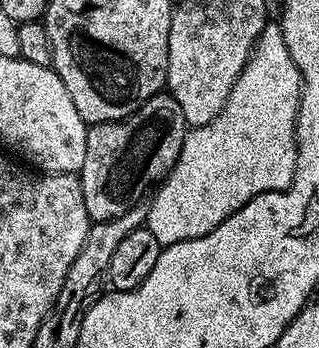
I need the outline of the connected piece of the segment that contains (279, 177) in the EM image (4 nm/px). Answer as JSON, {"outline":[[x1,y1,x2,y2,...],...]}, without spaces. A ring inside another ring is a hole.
{"outline":[[277,22,266,23,223,110,219,110,219,114,209,124,190,127,186,131,183,150,179,150,175,166,152,193,153,201,148,201,147,226,162,246,203,238,203,234,215,230,219,222,251,202,251,198,264,192,283,192,293,185,297,165,297,111,300,101,301,72,291,58,291,50,287,50,287,42,283,42,281,25]]}

